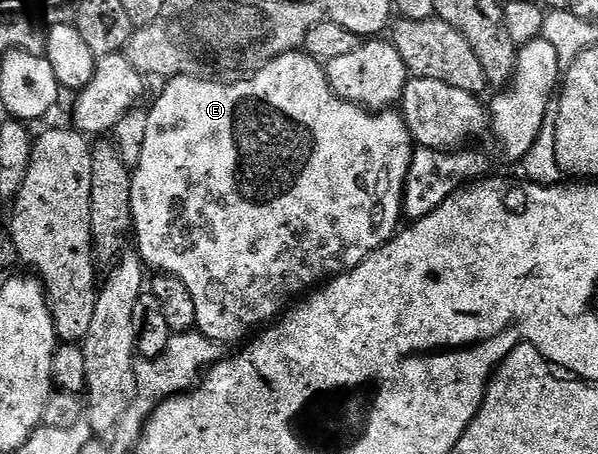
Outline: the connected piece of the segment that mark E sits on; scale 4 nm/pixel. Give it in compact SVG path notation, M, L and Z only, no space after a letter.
M299 49L278 56L250 77L235 79L230 83L220 83L205 77L172 77L164 85L167 86L160 91L159 98L147 109L149 128L145 134L145 148L141 150L141 163L134 166L131 174L133 245L148 270L172 273L181 279L181 283L185 283L185 287L189 287L193 303L197 303L195 324L198 332L211 343L242 342L242 337L254 325L263 327L274 322L288 308L292 299L306 294L320 283L338 277L340 273L355 269L370 253L395 236L401 225L399 216L403 213L403 205L410 220L419 220L441 207L441 203L445 203L445 199L449 199L456 191L480 180L488 172L487 157L483 153L416 148L402 112L372 111L341 99L333 91L324 66Z

